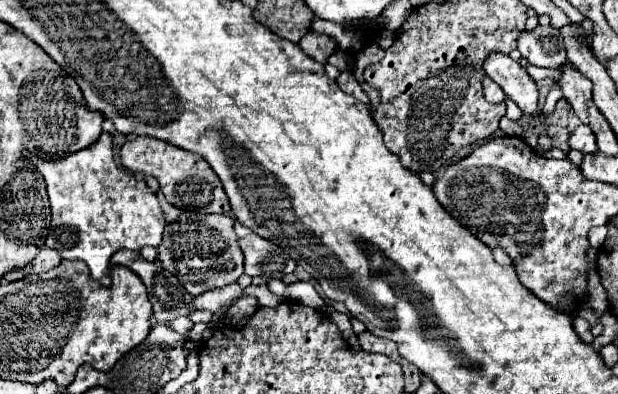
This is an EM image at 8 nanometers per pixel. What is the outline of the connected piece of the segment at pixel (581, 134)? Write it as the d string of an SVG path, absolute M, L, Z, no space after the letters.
M579 125L579 127L571 133L569 145L571 145L571 149L581 151L583 155L589 155L589 153L595 153L595 151L597 151L595 133L593 133L587 125Z

